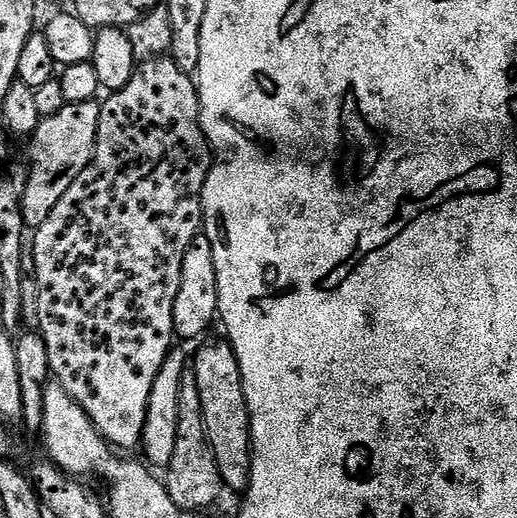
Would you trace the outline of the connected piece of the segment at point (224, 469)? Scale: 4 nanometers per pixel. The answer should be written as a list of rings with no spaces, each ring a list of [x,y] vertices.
[[[201,343],[191,361],[191,371],[196,374],[198,396],[202,398],[202,418],[214,458],[218,462],[220,478],[225,489],[233,488],[239,494],[247,493],[252,465],[252,435],[250,414],[246,406],[246,394],[242,386],[242,374],[236,351],[231,343]]]

